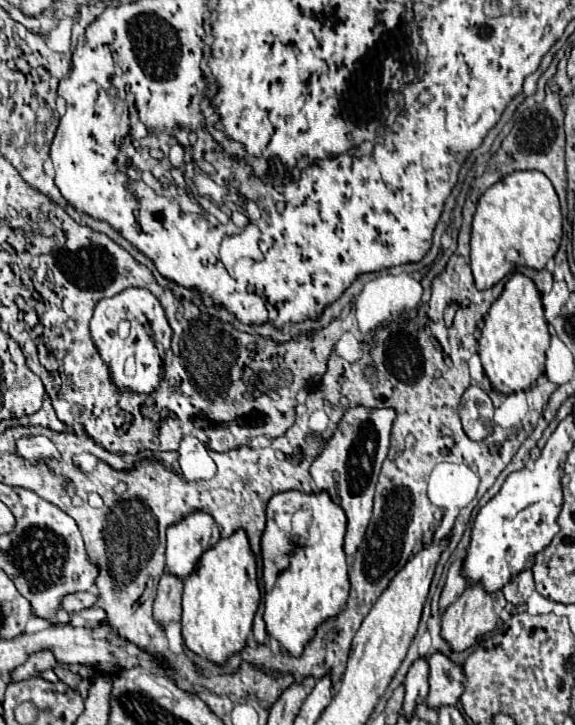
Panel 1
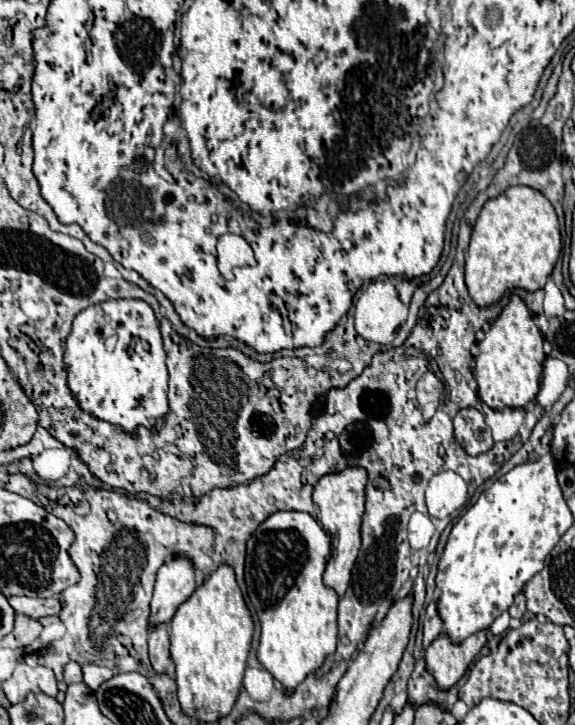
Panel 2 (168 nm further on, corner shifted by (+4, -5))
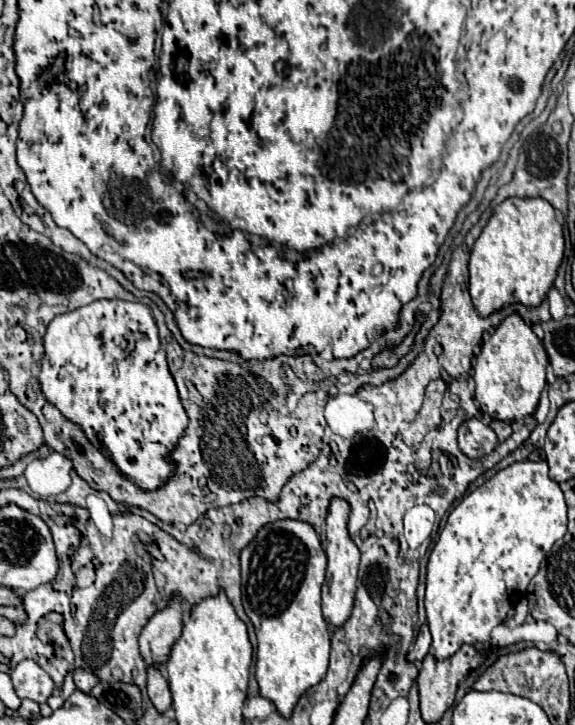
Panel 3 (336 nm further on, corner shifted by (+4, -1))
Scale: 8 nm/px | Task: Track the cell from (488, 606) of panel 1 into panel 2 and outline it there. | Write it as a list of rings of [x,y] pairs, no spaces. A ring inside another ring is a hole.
[[[488,629],[484,631],[478,631],[476,635],[470,635],[468,639],[464,639],[462,643],[454,643],[448,633],[440,633],[426,649],[426,667],[428,671],[434,675],[436,683],[442,687],[442,689],[450,689],[462,675],[464,671],[468,669],[468,665],[472,663],[474,657],[478,657],[478,653],[482,651],[482,647],[486,645],[488,641]]]

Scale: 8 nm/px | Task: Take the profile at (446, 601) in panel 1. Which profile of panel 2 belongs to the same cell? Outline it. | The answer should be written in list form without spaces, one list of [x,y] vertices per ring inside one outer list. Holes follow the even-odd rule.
[[[436,601],[426,607],[426,617],[424,617],[424,647],[428,647],[440,633],[442,633],[442,619],[436,607]]]

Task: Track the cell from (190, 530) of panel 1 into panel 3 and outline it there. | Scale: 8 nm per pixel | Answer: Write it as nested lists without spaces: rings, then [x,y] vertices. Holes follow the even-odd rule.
[[[170,599],[170,605],[158,611],[144,631],[140,633],[140,655],[148,667],[162,667],[176,639],[182,633],[182,605],[178,599]]]

